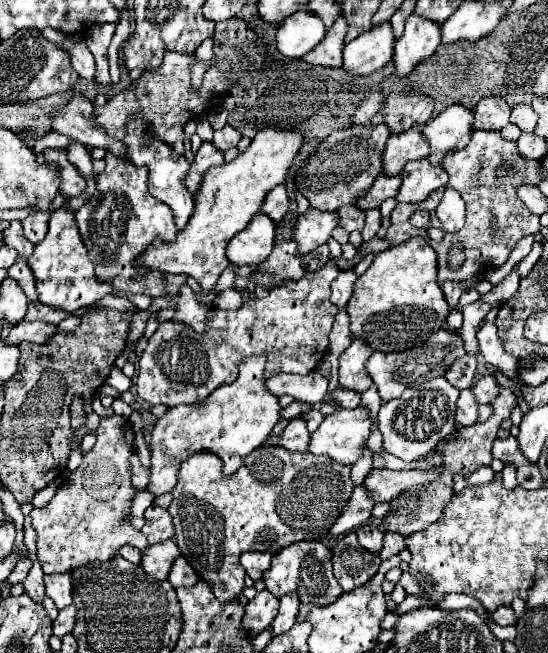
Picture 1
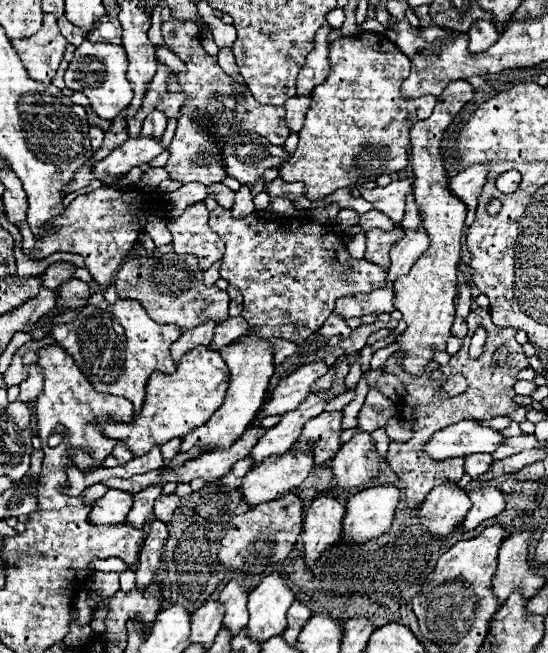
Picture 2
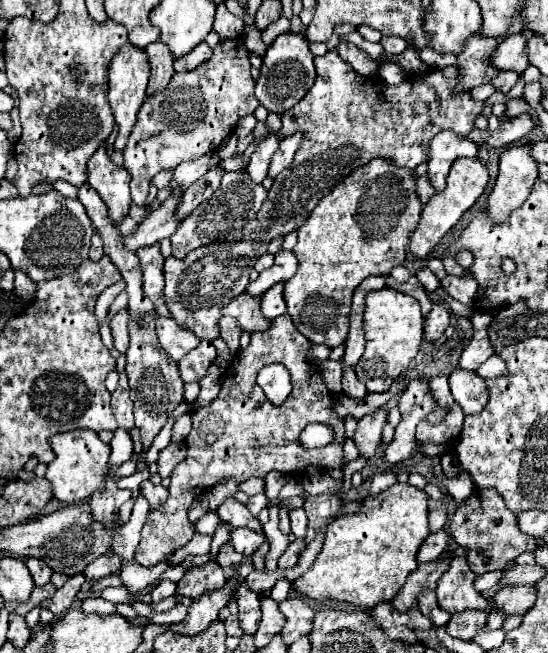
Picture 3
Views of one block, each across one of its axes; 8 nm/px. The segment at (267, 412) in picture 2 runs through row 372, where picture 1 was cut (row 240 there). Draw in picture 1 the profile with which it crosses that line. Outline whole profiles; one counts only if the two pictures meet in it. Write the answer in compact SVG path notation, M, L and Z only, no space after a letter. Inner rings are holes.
M314 208L298 216L292 240L298 244L298 254L308 254L322 246L336 228L336 212L316 212Z

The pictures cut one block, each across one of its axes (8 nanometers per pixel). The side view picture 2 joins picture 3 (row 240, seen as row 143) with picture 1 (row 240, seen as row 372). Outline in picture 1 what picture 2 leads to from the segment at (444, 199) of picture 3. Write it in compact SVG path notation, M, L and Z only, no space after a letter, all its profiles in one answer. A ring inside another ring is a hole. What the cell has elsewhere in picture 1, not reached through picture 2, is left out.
M412 238L404 244L376 254L370 268L356 280L354 294L346 306L352 336L364 340L372 350L378 352L400 352L422 346L430 334L446 326L446 316L450 314L448 304L444 304L444 294L440 292L440 286L436 282L436 272L436 252L422 238Z

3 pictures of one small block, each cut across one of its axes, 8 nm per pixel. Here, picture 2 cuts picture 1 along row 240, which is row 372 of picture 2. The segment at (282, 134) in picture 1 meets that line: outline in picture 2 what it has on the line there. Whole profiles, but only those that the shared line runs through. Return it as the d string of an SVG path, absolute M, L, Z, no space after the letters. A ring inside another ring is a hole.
M196 346L182 356L174 374L154 372L148 378L144 406L138 416L132 416L130 422L116 422L110 416L100 416L96 418L96 424L106 438L120 440L134 456L144 456L154 446L162 446L172 438L186 436L192 428L204 426L216 408L220 408L226 388L228 366L224 364L220 352L210 350L208 346Z

